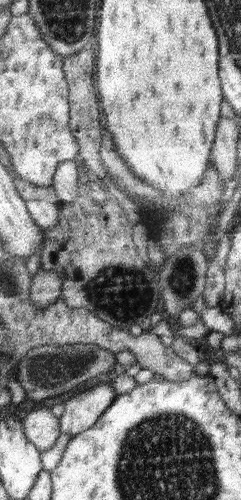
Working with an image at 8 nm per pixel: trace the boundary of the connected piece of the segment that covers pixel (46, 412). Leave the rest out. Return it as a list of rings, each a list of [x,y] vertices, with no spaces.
[[[49,408],[31,410],[23,419],[26,436],[42,452],[49,451],[62,436],[62,423]]]

